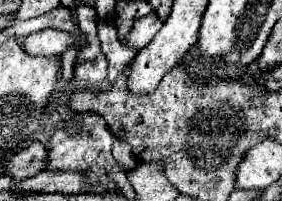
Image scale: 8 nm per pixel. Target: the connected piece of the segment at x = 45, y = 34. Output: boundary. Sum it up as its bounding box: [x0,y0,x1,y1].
[24,29,76,55]

